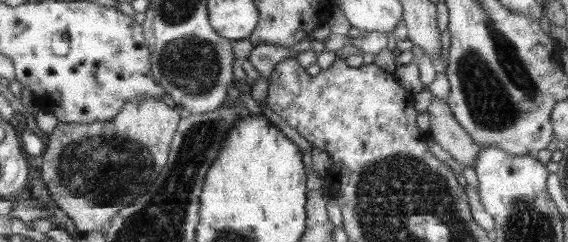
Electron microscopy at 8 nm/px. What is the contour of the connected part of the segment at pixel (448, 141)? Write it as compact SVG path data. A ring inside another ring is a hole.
M433 95L427 113L431 121L429 137L447 150L458 163L474 168L474 160L480 153L480 146L457 123L448 102Z

